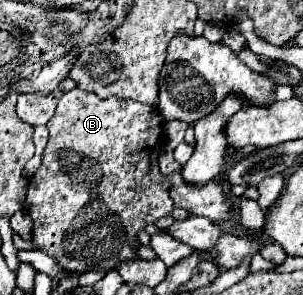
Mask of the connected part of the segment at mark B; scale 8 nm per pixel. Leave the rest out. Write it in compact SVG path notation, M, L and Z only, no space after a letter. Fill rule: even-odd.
M71 89L67 93L63 93L63 97L57 103L55 115L49 119L47 129L49 129L49 143L43 151L43 159L41 159L41 167L35 171L35 177L29 181L27 187L27 201L25 201L25 211L29 211L31 219L33 219L33 243L37 251L43 251L47 255L51 255L57 265L63 271L71 271L71 273L87 273L87 271L111 271L117 269L119 263L129 261L129 259L137 259L137 249L141 247L139 243L139 233L145 231L147 225L153 225L157 219L163 217L171 217L173 211L173 199L169 197L167 187L163 187L161 181L161 173L159 173L159 165L157 165L157 149L163 147L165 137L163 137L163 119L159 119L159 115L155 115L155 107L153 105L141 105L137 101L119 101L119 99L99 99L95 93L89 91L79 91L79 89ZM135 165L151 165L147 167L145 173L141 173L141 177L137 177L135 173Z

